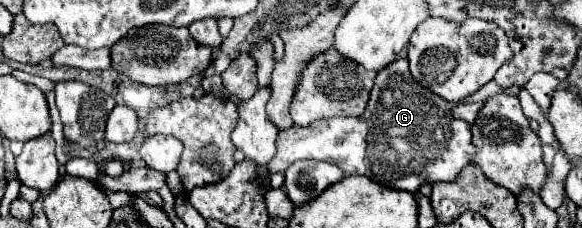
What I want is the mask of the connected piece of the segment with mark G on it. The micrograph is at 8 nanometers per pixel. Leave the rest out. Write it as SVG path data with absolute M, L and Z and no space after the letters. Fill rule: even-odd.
M398 59L378 71L370 101L362 117L332 117L332 119L314 121L306 127L294 125L292 129L282 129L276 139L278 151L272 157L272 167L268 163L268 171L270 173L286 171L298 159L316 159L316 161L328 161L328 163L338 165L346 175L366 175L384 187L416 193L422 181L426 183L454 181L460 169L468 165L472 155L476 153L476 147L472 145L470 139L472 139L470 125L454 119L450 115L448 101L434 95L432 91L428 91L426 87L418 85L412 79L408 71L408 59Z

